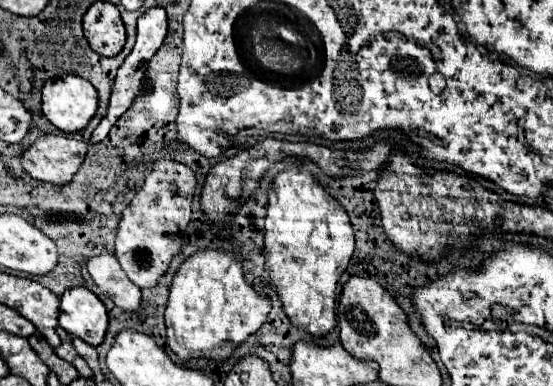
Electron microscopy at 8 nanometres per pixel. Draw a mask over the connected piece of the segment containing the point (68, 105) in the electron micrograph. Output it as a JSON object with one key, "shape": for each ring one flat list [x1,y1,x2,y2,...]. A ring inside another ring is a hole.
{"shape":[[80,76,48,80,42,90,42,112,62,132,74,134,88,126,98,110,98,92]]}

